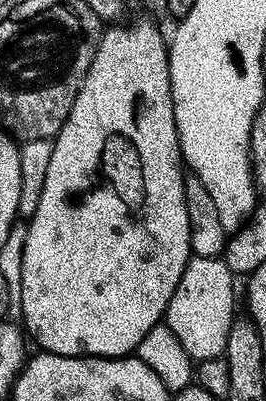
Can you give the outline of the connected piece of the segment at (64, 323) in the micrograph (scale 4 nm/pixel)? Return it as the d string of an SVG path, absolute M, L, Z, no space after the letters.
M140 18L137 22L125 21L123 24L112 24L103 31L100 42L97 44L95 53L91 55L88 71L82 74L82 88L78 88L78 96L74 100L74 104L70 108L70 116L66 116L66 124L62 124L62 128L57 132L52 142L52 155L50 156L50 164L46 168L46 180L40 185L40 199L36 202L36 211L30 216L27 223L27 234L25 236L25 246L21 258L21 312L23 329L26 331L27 337L37 342L41 351L57 354L58 356L70 356L71 358L79 358L87 356L90 358L123 358L131 355L138 348L138 344L142 344L142 336L146 336L146 332L150 332L150 328L161 325L162 319L168 313L168 305L170 304L170 296L174 296L174 292L178 288L178 280L182 280L184 269L189 258L193 257L192 245L190 244L190 216L186 212L186 192L184 191L184 175L186 173L185 163L182 161L180 152L180 137L176 131L176 121L174 120L174 104L172 103L172 89L170 88L170 68L168 67L168 42L166 34L163 34L154 23L148 18Z

